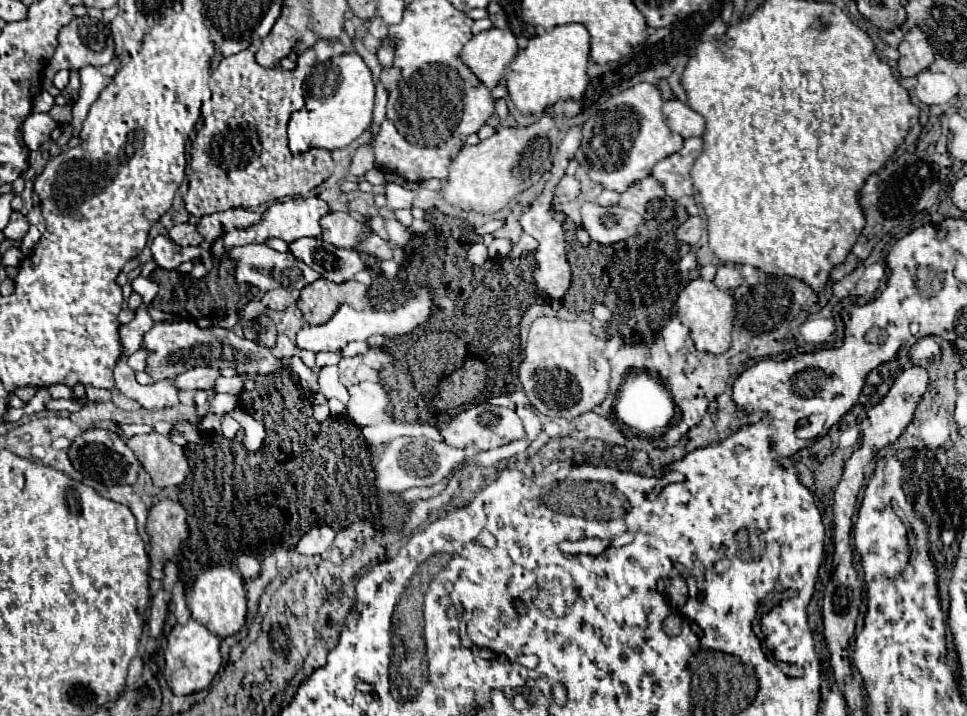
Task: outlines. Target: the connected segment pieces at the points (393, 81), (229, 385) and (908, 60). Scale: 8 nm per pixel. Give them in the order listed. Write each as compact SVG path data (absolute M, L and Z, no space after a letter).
M388 66L388 68L382 68L380 80L382 80L382 84L386 86L386 90L394 90L394 88L398 86L398 80L400 80L400 70L398 70L396 66Z
M236 374L234 378L222 378L222 384L220 384L220 380L218 380L216 390L218 390L218 392L228 392L228 394L240 394L242 388L244 388L244 382L246 382L248 378L250 378L248 374Z
M918 26L910 28L904 34L898 50L900 50L898 70L904 78L906 76L916 76L918 72L926 70L934 62L934 50L928 44L924 32L918 30Z

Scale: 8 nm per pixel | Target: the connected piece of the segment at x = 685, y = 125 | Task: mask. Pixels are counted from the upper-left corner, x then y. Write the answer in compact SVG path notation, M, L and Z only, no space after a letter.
M668 100L668 102L664 102L662 112L664 112L666 124L672 132L680 134L682 138L702 136L704 118L698 112L694 112L692 108L688 108L688 104L684 104L680 100Z

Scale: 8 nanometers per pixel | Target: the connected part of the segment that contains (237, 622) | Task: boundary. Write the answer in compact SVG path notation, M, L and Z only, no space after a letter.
M212 566L210 570L204 570L194 580L186 604L188 604L190 612L192 612L192 618L196 622L202 622L202 626L206 626L212 634L218 634L220 638L232 636L242 628L244 618L246 618L244 580L230 566Z

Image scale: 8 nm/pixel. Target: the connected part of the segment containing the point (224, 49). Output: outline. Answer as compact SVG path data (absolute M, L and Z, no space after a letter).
M227 39L223 43L220 51L224 57L228 57L237 54L238 52L248 48L250 45L251 43L249 40L242 39L242 40L234 41Z

